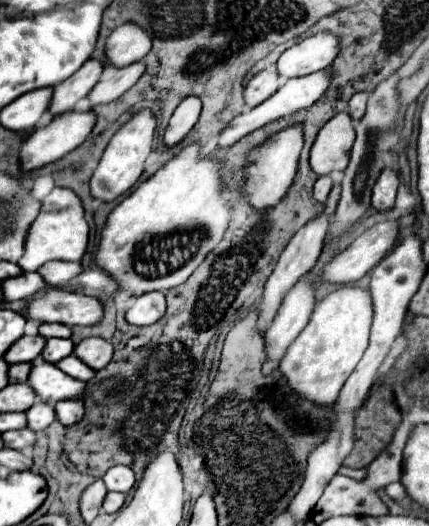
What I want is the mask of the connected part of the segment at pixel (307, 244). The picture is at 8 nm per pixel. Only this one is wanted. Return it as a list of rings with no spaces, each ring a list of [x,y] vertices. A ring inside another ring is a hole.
[[[334,184],[332,192],[330,192],[330,196],[328,196],[328,200],[324,204],[324,210],[314,220],[310,220],[308,224],[304,224],[294,234],[294,238],[290,240],[290,244],[286,246],[286,250],[282,252],[282,256],[280,256],[280,260],[278,260],[272,276],[266,282],[266,288],[264,288],[264,300],[260,304],[260,318],[258,318],[258,326],[260,326],[262,332],[266,332],[266,328],[272,324],[272,320],[274,320],[274,316],[278,312],[278,306],[280,306],[282,296],[286,294],[286,290],[290,290],[298,282],[298,278],[304,276],[306,272],[310,272],[310,268],[316,264],[316,260],[318,260],[318,256],[322,252],[322,244],[324,244],[324,236],[326,236],[326,230],[328,230],[330,216],[336,212],[336,204],[340,200],[340,192],[342,192],[340,184]]]

